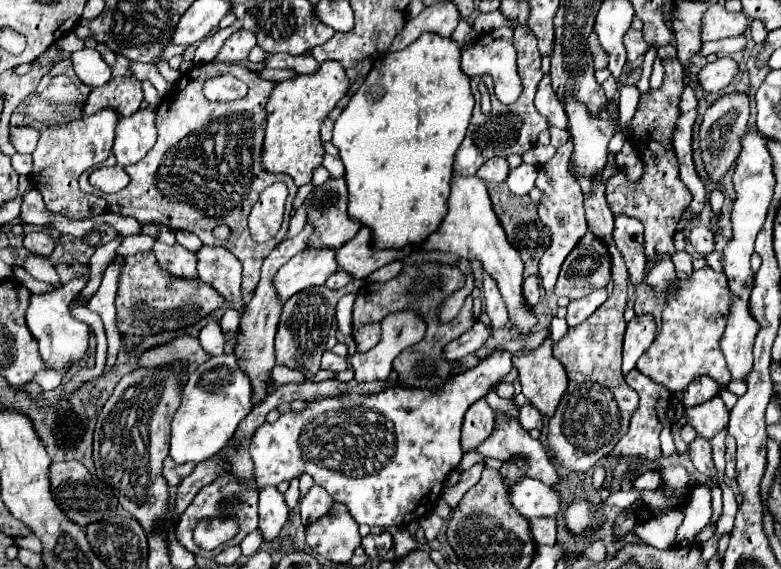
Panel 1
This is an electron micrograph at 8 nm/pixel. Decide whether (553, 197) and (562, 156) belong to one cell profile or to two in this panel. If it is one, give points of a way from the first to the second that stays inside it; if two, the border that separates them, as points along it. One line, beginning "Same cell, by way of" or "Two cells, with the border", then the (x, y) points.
Same cell, by way of (554, 197)

